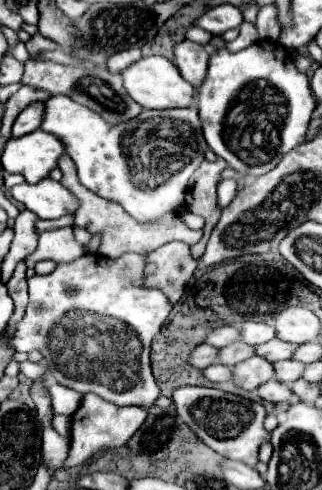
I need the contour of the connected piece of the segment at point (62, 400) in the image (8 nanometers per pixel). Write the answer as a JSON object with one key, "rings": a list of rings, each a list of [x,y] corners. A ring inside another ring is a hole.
{"rings":[[[52,382],[46,386],[50,398],[52,398],[52,412],[54,414],[64,414],[64,416],[72,416],[80,402],[82,402],[82,396],[72,390],[72,388],[66,388],[66,386],[60,386],[58,382]]]}

